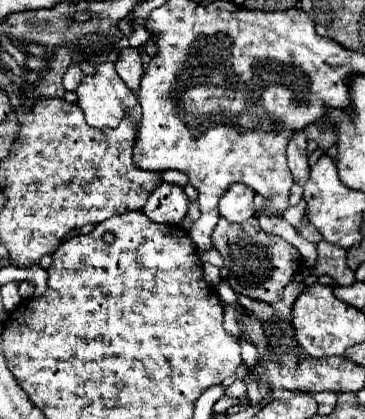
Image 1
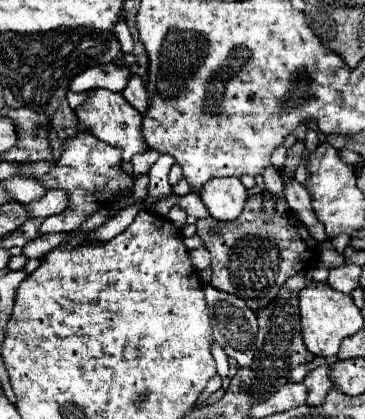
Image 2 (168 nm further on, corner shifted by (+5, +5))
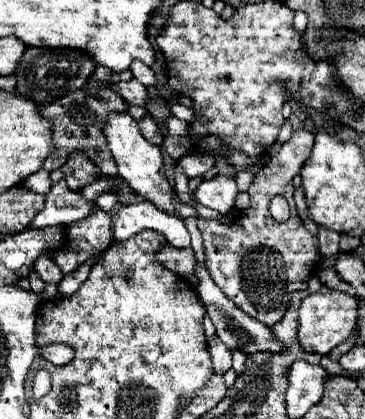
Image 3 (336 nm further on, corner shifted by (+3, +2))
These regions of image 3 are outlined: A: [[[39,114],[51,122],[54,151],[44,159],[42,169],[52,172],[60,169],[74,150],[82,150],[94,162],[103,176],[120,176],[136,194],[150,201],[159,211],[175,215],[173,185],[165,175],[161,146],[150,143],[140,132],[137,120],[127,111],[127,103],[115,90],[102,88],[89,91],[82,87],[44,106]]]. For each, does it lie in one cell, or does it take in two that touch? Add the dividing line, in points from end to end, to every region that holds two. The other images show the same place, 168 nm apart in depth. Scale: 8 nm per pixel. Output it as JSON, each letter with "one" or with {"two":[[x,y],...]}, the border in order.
{"A":{"two":[[126,111],[112,112],[101,128],[116,164],[117,175]]}}

